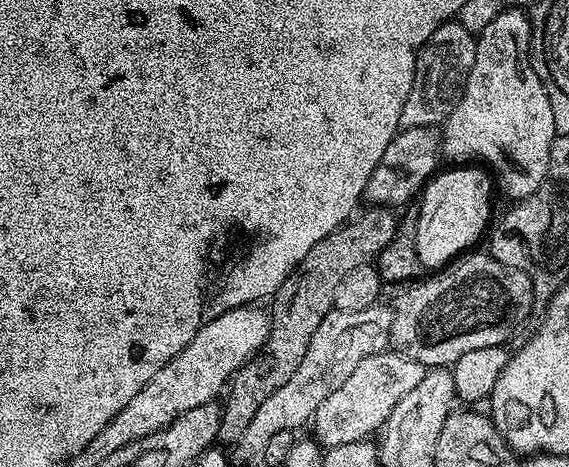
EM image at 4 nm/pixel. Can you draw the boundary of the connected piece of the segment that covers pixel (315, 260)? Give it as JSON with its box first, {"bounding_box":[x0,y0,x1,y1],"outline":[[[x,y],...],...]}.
{"bounding_box":[220,205,399,444],"outline":[[[370,205],[369,210],[362,209],[352,220],[340,226],[333,234],[328,234],[307,256],[291,271],[287,280],[277,290],[271,305],[271,325],[269,339],[261,347],[259,353],[242,364],[227,387],[229,399],[223,402],[221,416],[220,441],[236,444],[240,442],[243,432],[247,432],[247,424],[255,420],[255,412],[263,405],[263,400],[271,396],[303,364],[303,356],[307,356],[307,348],[315,336],[329,311],[333,309],[333,293],[335,284],[343,280],[343,272],[351,272],[359,264],[370,264],[387,248],[391,236],[395,236],[399,218],[392,209],[384,206]]]}

